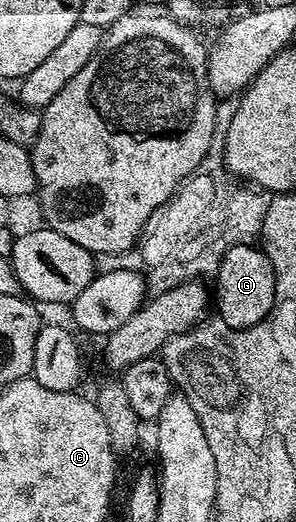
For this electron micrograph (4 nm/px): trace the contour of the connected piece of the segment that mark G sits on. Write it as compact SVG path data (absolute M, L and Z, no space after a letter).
M252 244L231 246L218 266L215 281L215 312L217 308L216 315L224 327L226 324L229 330L250 328L269 316L275 302L275 270L271 259L267 258L260 247Z

